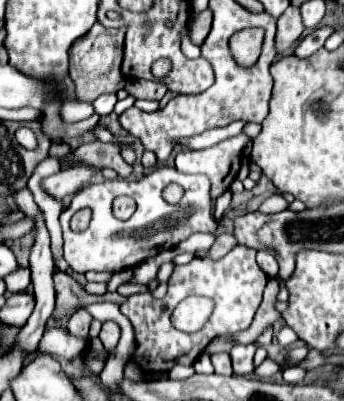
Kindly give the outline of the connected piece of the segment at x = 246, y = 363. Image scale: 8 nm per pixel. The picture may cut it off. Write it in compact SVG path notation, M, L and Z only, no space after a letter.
M247 344L247 346L235 346L231 350L231 362L233 362L233 374L239 376L247 376L253 374L253 354L255 354L255 344Z

